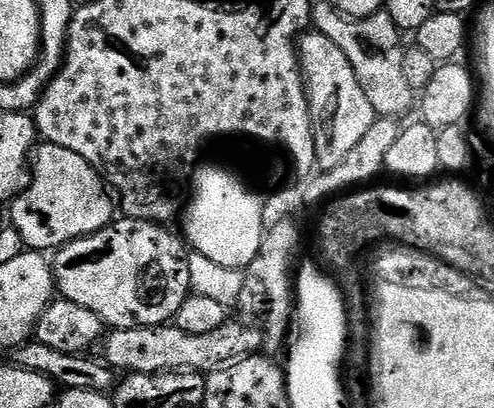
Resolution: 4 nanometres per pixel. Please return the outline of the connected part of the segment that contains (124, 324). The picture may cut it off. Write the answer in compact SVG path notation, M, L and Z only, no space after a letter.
M118 217L102 231L65 243L53 252L52 266L57 294L92 309L110 329L169 324L191 294L187 244L165 226L139 219Z

